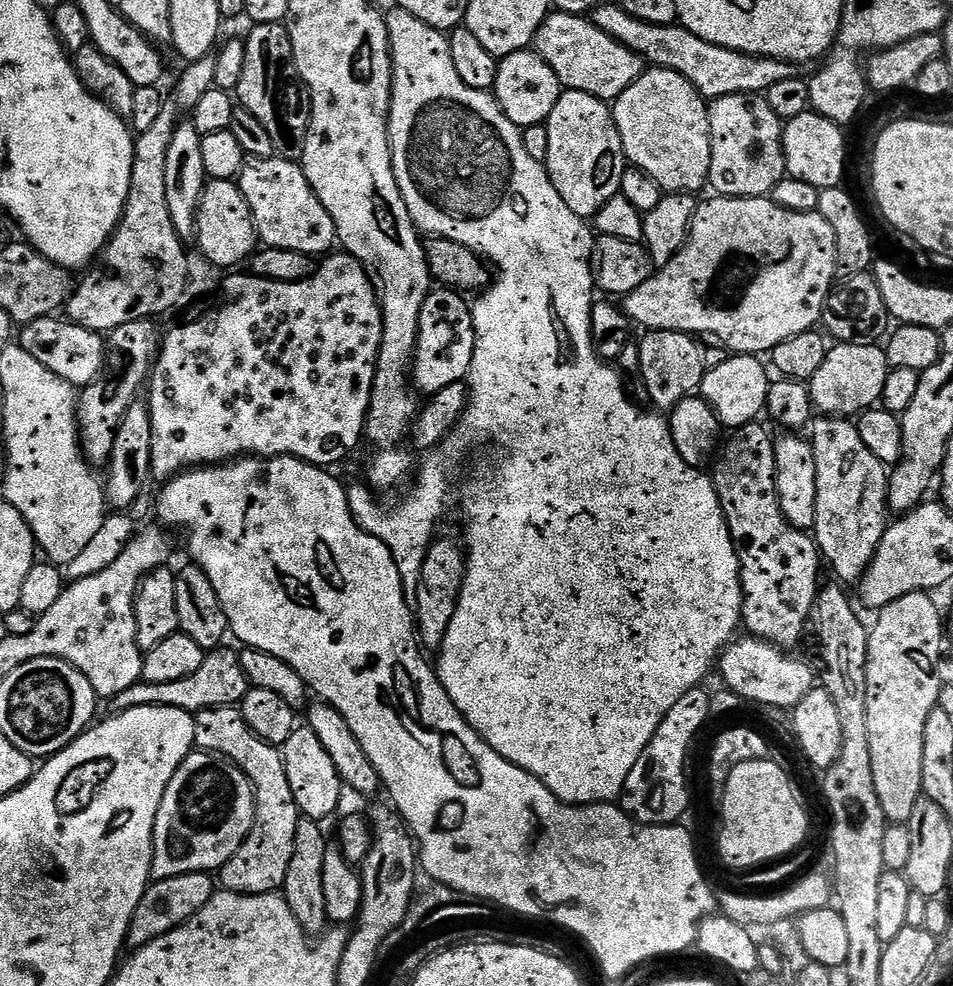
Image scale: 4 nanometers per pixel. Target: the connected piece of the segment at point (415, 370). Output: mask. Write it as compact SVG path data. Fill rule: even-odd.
M433 287L418 322L416 358L412 362L412 382L417 393L425 397L446 390L446 386L467 381L470 362L474 358L474 318L472 304L454 288Z

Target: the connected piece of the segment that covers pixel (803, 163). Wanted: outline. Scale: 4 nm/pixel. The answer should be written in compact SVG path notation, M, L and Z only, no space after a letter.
M811 110L798 114L798 118L790 118L783 125L780 145L784 148L784 166L787 175L798 178L802 182L810 182L815 188L839 188L845 183L844 167L848 164L848 140L844 137L845 129L839 124L830 122L830 118L820 116Z

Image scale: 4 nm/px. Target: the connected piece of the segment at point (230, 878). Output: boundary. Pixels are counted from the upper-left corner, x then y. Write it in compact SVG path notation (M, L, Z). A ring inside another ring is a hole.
M239 707L207 708L195 713L195 747L202 752L213 752L233 760L250 778L256 795L256 817L254 826L242 842L242 846L219 869L218 880L230 892L241 892L244 896L261 896L267 892L283 889L286 869L294 855L294 830L302 819L290 790L290 778L286 778L286 766L281 749L275 744L267 744L242 718Z

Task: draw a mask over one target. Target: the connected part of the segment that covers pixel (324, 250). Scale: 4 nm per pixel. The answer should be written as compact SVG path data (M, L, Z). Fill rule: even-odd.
M277 155L261 160L249 159L244 169L240 171L238 183L252 211L252 217L256 223L256 235L267 247L294 250L313 258L323 257L337 247L334 218L330 218L326 206L322 206L322 202L314 194L303 167L297 161L284 160Z

